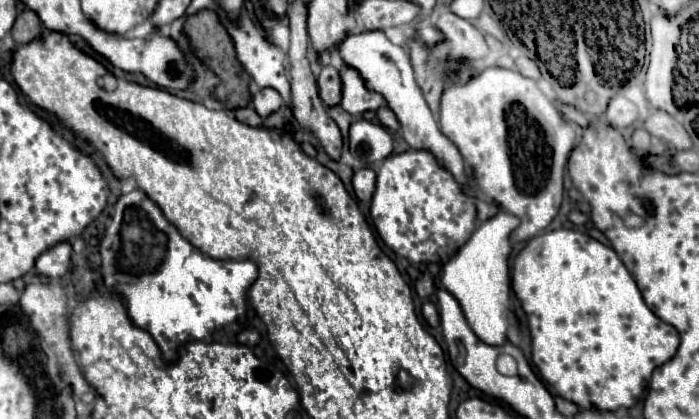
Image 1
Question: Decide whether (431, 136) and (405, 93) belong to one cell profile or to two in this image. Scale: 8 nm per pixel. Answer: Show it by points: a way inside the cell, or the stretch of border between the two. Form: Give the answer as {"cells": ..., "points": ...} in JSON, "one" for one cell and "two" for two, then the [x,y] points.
{"cells":"one","points":[[417,115]]}

